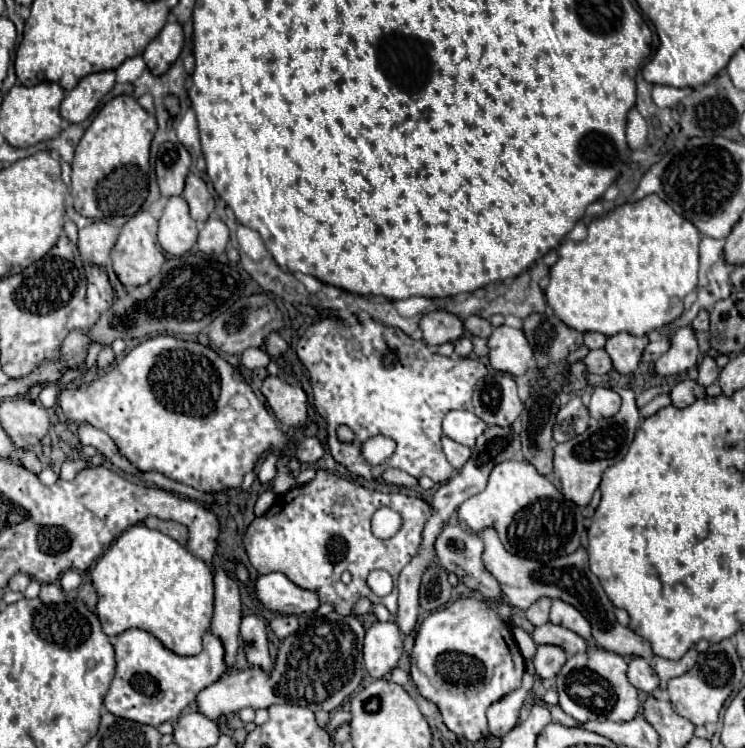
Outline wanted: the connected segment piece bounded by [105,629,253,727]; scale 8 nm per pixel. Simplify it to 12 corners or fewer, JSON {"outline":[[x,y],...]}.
{"outline":[[143,629],[117,635],[105,707],[151,727],[177,719],[197,691],[253,667],[239,645],[205,633],[193,657]]}

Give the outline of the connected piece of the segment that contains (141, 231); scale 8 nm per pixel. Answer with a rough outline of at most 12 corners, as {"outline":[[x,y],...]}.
{"outline":[[139,211],[111,251],[125,287],[161,271],[157,219]]}

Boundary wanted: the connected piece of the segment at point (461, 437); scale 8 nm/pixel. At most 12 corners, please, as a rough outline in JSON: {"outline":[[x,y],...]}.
{"outline":[[449,411],[443,435],[469,449],[485,431],[473,411]]}

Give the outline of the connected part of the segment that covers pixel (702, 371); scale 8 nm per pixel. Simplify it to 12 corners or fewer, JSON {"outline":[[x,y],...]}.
{"outline":[[705,357],[699,365],[697,383],[709,387],[719,377],[713,357]]}

